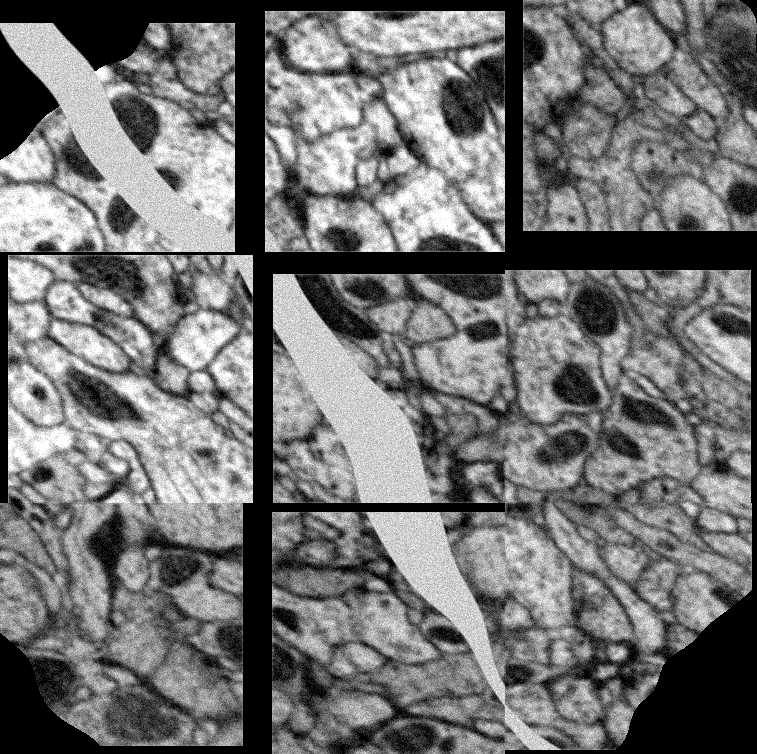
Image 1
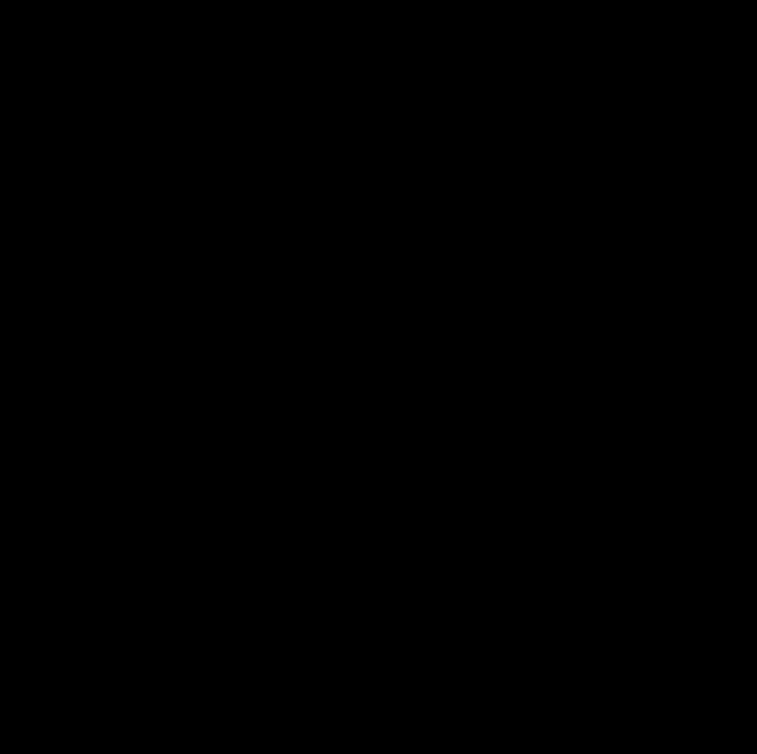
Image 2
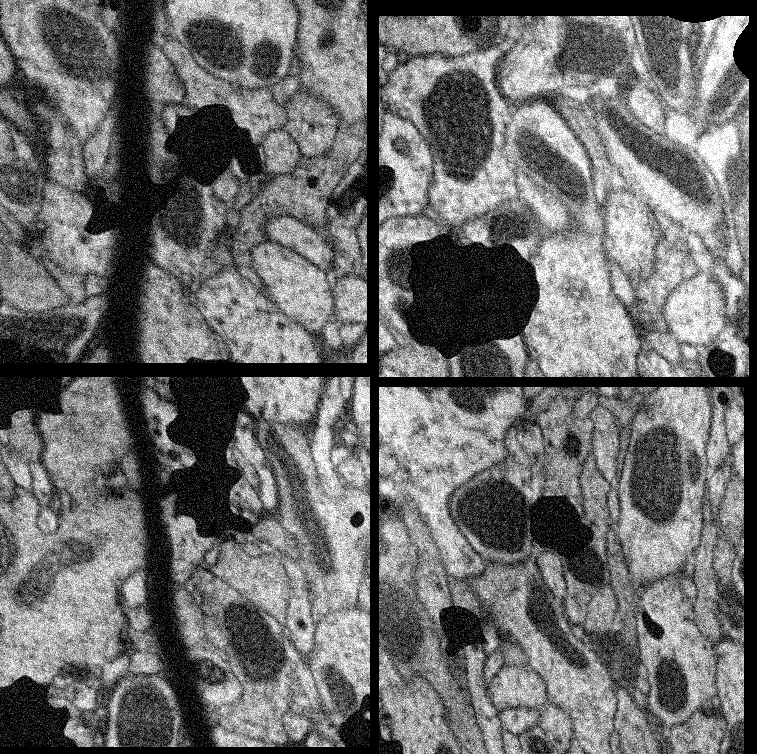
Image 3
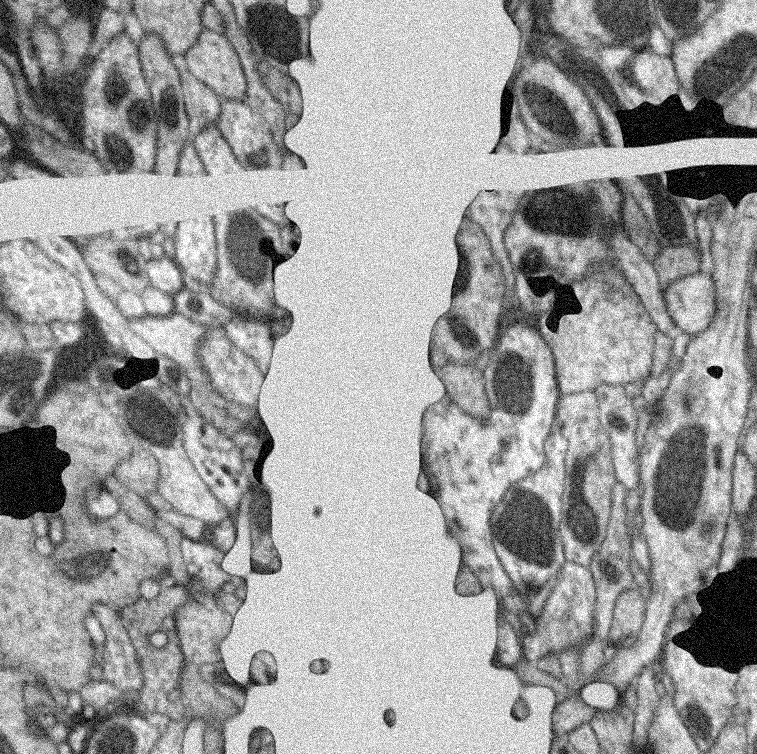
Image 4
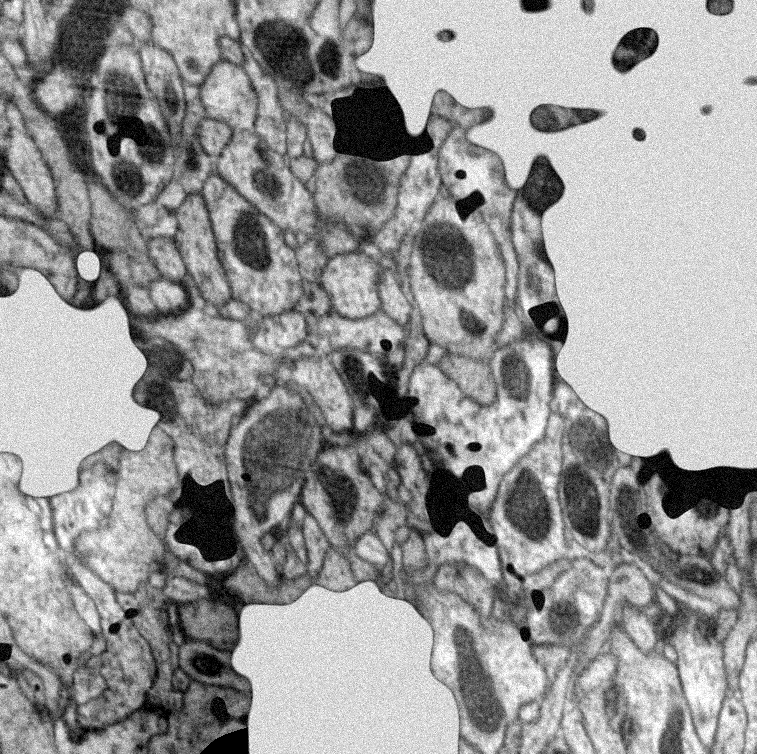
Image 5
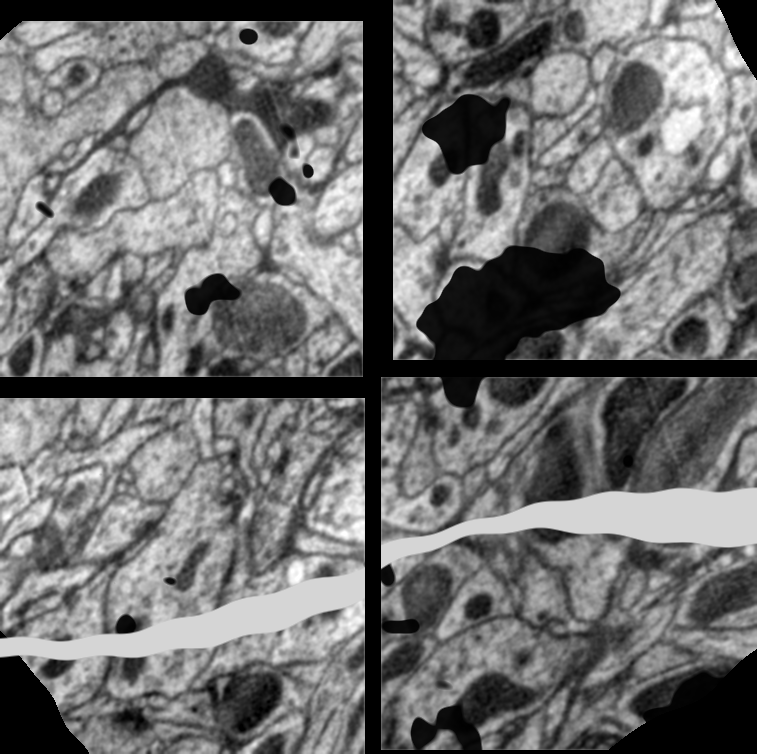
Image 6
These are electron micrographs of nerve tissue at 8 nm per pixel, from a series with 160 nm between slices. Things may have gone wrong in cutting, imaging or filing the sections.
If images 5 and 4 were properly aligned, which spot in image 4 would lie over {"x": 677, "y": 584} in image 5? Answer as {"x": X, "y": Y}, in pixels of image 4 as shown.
{"x": 679, "y": 603}

